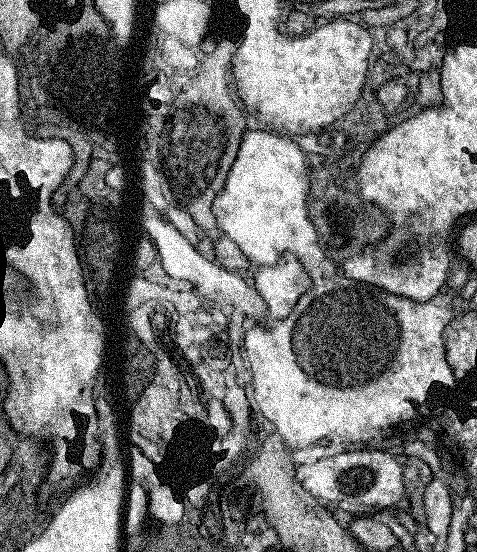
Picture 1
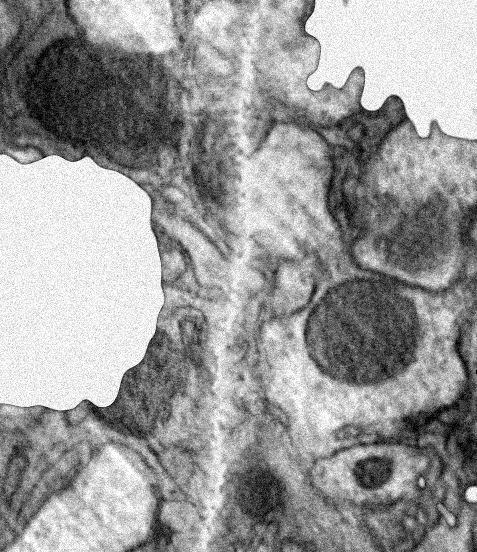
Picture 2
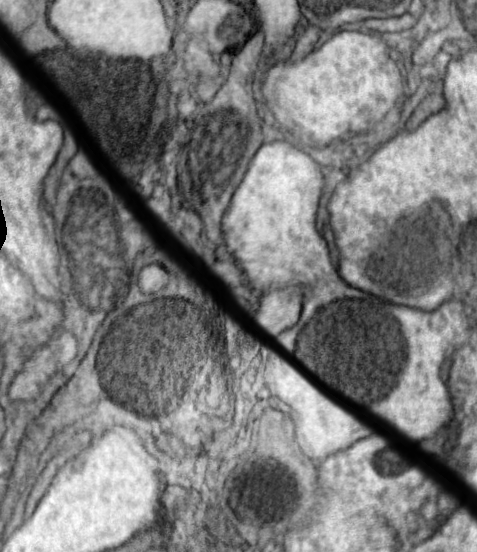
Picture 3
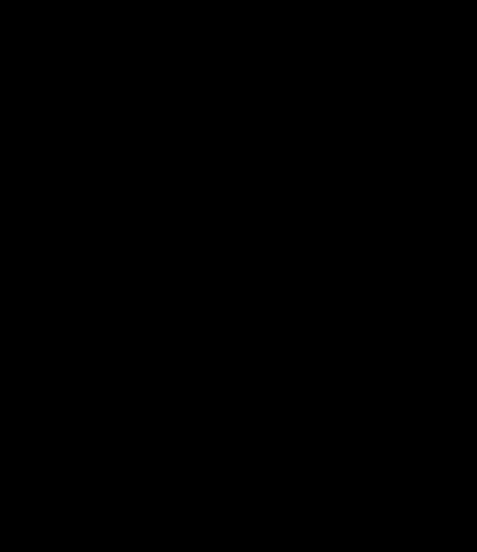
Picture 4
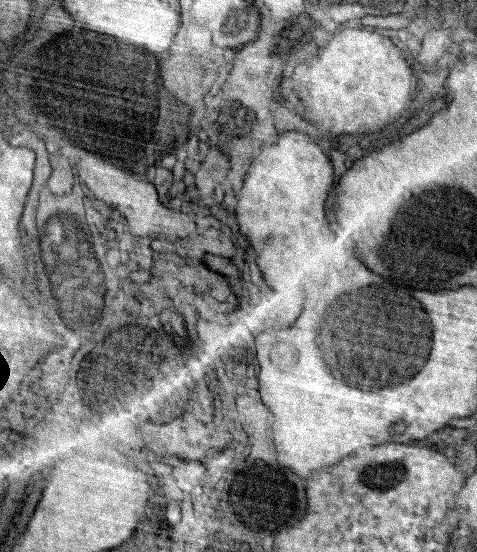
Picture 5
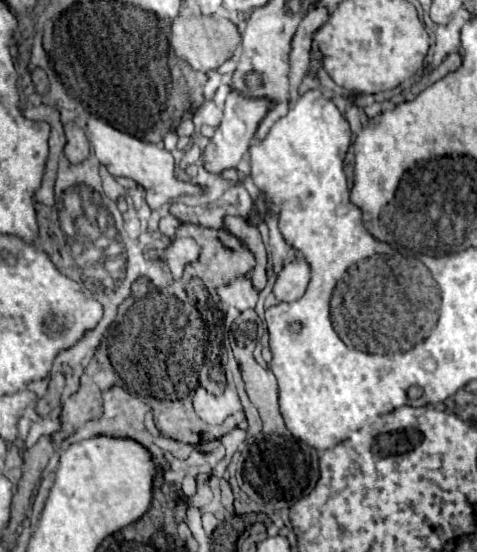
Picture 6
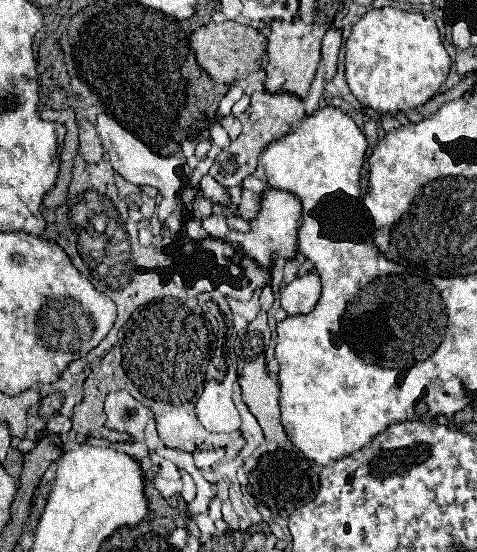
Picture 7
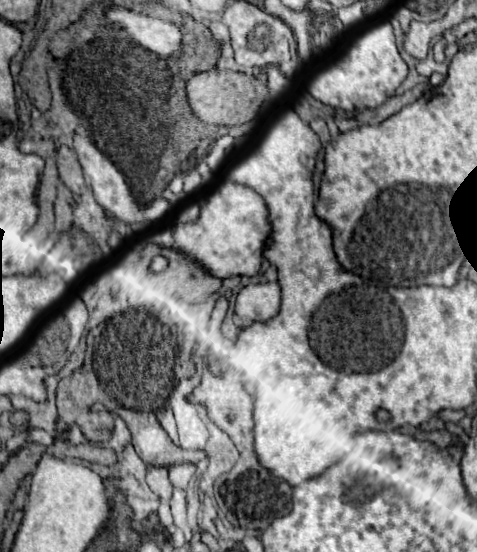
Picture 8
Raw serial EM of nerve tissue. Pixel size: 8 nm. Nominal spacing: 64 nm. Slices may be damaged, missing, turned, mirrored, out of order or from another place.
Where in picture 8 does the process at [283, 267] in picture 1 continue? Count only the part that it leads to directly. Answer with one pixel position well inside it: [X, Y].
[259, 302]

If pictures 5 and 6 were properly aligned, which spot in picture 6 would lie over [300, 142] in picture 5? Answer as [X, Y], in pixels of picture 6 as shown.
[314, 101]

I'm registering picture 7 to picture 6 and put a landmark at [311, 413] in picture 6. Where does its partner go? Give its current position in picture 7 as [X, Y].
[314, 425]

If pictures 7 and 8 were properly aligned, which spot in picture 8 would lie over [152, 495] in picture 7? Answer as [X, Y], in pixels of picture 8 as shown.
[128, 513]

